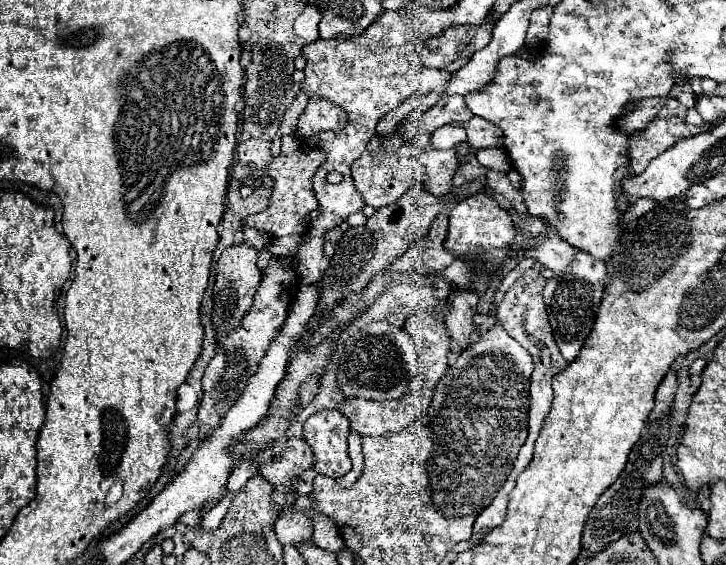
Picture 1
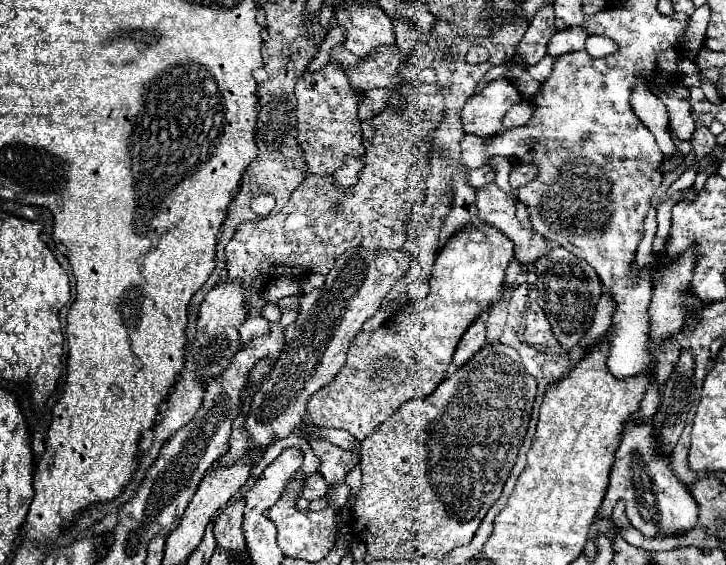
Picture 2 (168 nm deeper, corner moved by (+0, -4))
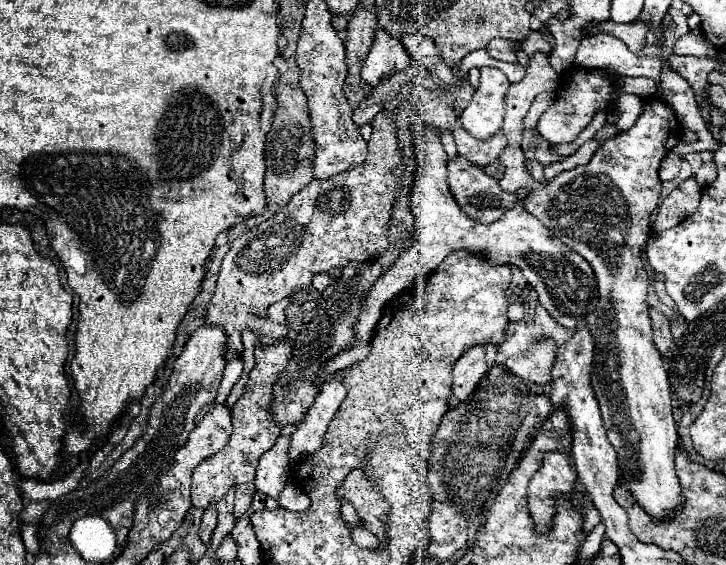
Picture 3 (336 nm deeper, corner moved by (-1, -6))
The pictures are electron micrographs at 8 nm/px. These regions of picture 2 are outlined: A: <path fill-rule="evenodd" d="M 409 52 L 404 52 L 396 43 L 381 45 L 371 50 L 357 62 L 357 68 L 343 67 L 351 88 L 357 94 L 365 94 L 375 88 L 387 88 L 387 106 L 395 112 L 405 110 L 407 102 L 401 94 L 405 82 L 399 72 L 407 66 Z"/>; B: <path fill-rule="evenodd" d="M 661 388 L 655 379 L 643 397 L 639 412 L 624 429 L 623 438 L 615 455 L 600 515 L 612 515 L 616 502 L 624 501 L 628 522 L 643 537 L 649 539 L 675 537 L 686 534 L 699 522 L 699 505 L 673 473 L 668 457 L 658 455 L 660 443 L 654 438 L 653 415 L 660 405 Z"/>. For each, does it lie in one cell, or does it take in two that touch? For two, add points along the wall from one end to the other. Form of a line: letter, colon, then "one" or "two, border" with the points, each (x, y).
A: one
B: one

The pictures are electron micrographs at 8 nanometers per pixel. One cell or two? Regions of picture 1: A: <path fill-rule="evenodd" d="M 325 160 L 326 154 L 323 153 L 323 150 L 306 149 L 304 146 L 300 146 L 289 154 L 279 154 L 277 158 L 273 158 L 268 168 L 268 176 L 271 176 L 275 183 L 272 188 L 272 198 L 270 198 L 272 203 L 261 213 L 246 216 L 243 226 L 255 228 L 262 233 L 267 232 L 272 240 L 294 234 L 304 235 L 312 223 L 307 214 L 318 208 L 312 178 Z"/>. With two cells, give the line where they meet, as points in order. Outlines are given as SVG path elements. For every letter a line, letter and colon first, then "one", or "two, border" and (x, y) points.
A: one

